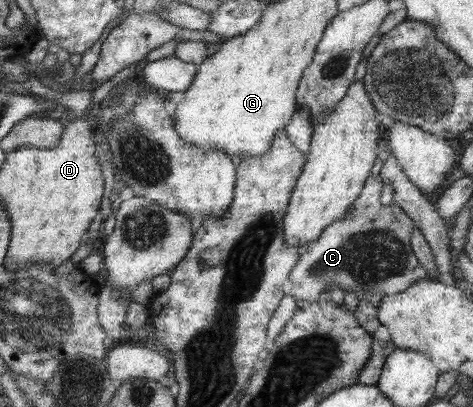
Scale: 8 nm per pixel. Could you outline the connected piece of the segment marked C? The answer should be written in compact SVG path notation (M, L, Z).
M369 177L365 180L360 196L353 201L353 212L346 213L343 219L333 221L315 241L306 245L306 250L301 255L289 273L289 287L287 291L295 300L313 302L317 296L321 295L321 290L330 291L331 285L337 284L342 291L355 293L359 299L361 292L379 292L381 297L399 293L413 284L415 280L426 277L428 271L420 265L417 257L412 253L411 241L413 233L412 218L408 216L399 206L381 206L379 196L383 181L377 177Z

